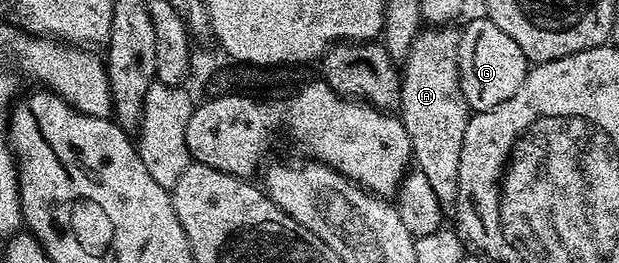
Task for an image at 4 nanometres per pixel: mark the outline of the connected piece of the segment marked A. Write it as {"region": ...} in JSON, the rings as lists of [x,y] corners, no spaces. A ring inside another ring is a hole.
{"region":[[[455,25],[424,28],[416,35],[410,56],[402,64],[398,117],[406,128],[406,136],[410,136],[415,169],[420,170],[432,185],[441,210],[455,211],[458,200],[458,164],[462,160],[462,140],[466,140],[470,117],[468,101],[460,87],[460,30]]]}

